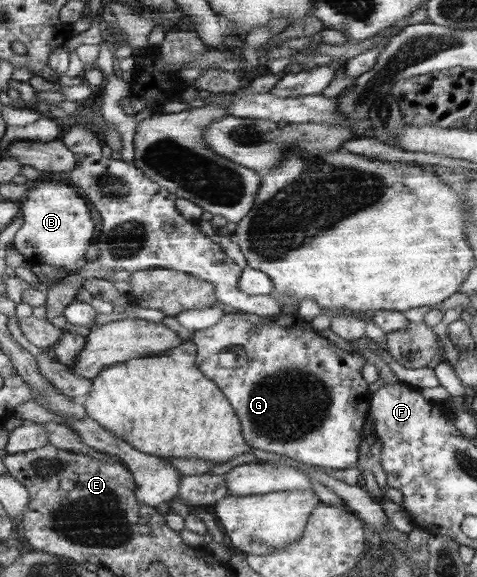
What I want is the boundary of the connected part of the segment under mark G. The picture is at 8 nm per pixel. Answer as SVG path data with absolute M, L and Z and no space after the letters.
M246 312L227 313L218 324L194 332L190 340L198 349L196 362L231 401L252 448L290 457L307 465L348 469L356 467L362 447L362 431L371 414L370 383L362 377L366 357L346 347L328 332L314 329L297 314L277 314L260 324L246 321Z

